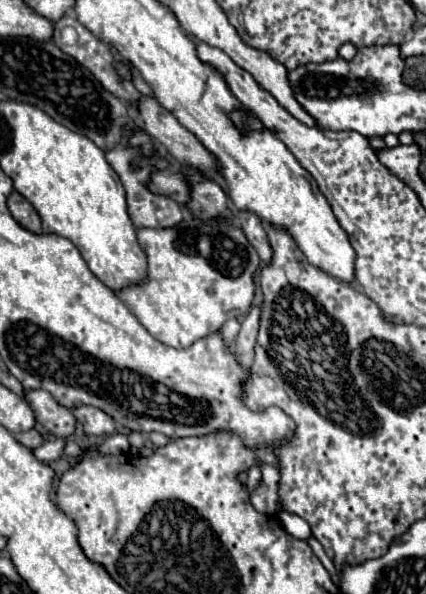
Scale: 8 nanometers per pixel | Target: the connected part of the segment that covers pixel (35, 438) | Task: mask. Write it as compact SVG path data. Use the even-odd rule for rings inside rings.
M32 427L30 431L26 431L26 433L18 433L16 439L18 439L22 445L30 447L30 449L36 449L36 447L40 447L40 445L46 441L34 427Z

